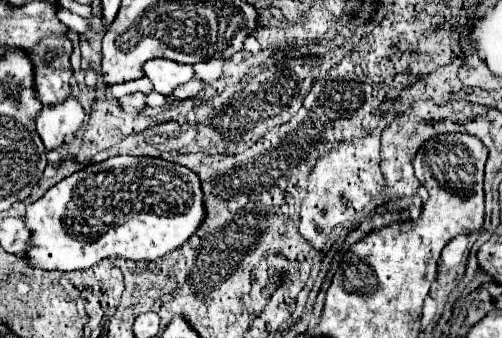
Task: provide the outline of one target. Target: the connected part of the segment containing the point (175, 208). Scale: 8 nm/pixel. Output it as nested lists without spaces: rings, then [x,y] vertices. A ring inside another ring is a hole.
[[[121,155],[121,157],[111,157],[107,161],[101,161],[101,163],[93,163],[93,165],[87,165],[83,167],[81,171],[65,177],[63,181],[59,181],[57,185],[53,185],[41,199],[37,199],[35,203],[27,205],[25,209],[25,227],[29,227],[31,231],[31,241],[29,241],[29,247],[25,251],[25,259],[31,267],[37,267],[37,269],[43,269],[43,271],[79,271],[79,269],[89,269],[93,267],[95,263],[99,263],[101,259],[105,257],[125,257],[125,259],[145,259],[145,261],[153,261],[153,259],[161,259],[165,257],[165,253],[181,247],[195,231],[197,227],[203,223],[203,217],[205,217],[205,207],[203,207],[203,193],[201,193],[201,181],[199,177],[189,171],[187,167],[181,167],[181,165],[175,165],[175,163],[169,163],[169,161],[163,161],[163,159],[153,159],[153,157],[129,157],[129,155]]]

